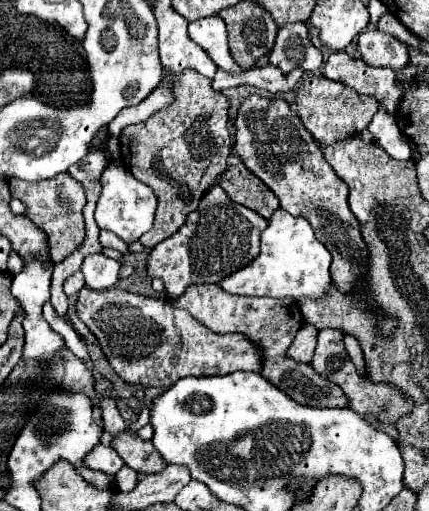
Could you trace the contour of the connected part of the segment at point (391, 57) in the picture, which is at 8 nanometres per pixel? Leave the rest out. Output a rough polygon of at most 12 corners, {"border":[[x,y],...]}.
{"border":[[367,29],[357,39],[371,67],[403,69],[407,47],[395,37]]}

